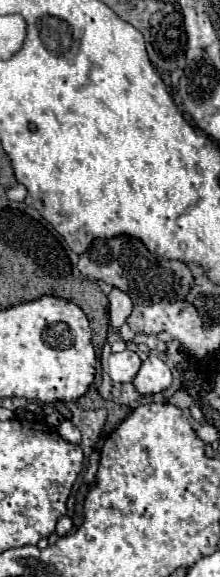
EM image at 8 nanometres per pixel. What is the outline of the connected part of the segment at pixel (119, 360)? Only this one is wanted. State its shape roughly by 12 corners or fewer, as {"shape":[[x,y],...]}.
{"shape":[[126,349],[110,355],[108,375],[130,383],[138,369],[138,353]]}

